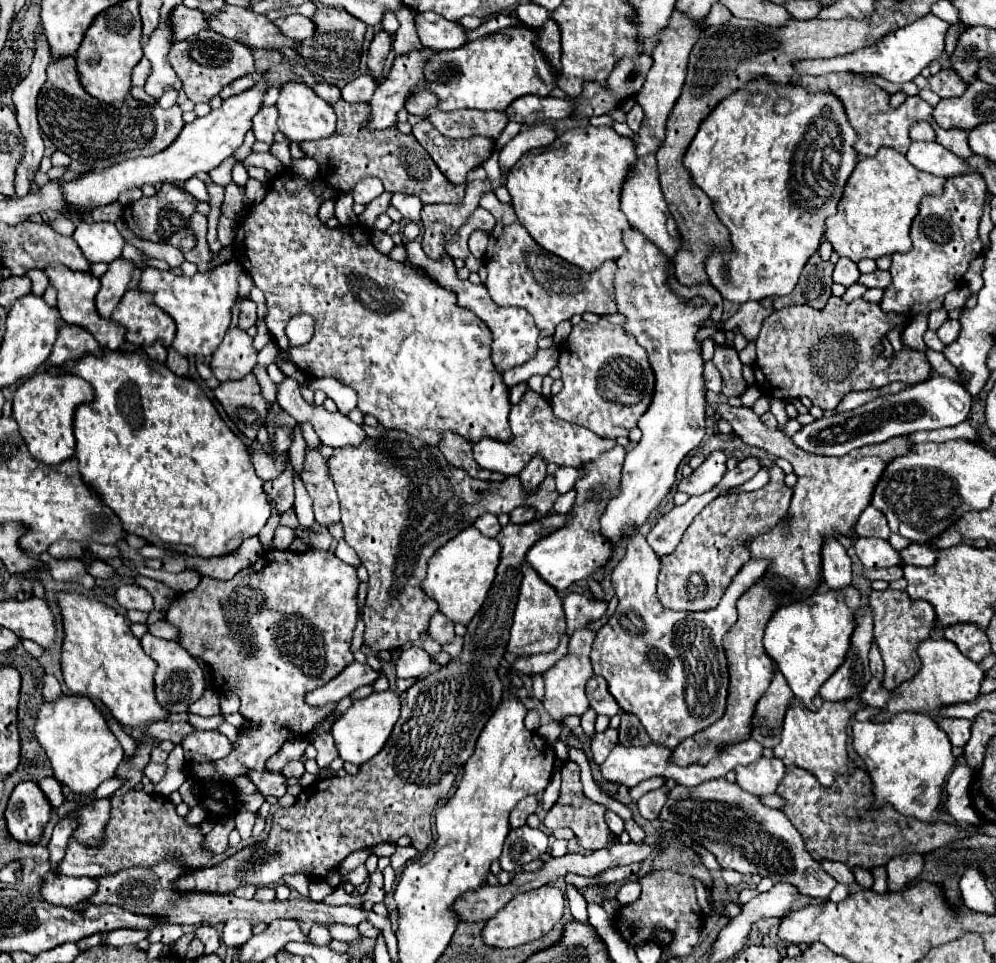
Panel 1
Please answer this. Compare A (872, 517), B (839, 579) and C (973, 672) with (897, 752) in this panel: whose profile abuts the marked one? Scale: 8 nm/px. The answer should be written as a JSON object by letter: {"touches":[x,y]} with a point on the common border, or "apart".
{"A":"apart","B":"apart","C":{"touches":[898,713]}}

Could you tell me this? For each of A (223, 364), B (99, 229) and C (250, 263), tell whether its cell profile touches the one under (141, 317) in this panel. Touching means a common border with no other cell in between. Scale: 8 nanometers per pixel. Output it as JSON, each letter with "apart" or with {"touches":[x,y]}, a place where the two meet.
{"A":"apart","B":"apart","C":"apart"}

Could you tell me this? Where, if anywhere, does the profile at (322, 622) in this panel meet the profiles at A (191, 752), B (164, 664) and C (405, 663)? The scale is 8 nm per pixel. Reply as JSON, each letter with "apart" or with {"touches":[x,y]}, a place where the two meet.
{"A":{"touches":[213,761]},"B":{"touches":[186,649]},"C":"apart"}

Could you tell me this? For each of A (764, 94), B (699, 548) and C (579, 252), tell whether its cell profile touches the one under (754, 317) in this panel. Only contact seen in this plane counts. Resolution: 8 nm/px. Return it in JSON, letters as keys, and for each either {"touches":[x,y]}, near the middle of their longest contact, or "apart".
{"A":{"touches":[750,300]},"B":"apart","C":"apart"}

